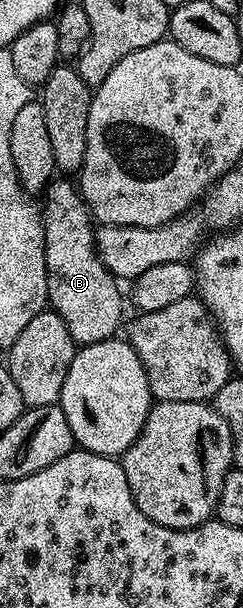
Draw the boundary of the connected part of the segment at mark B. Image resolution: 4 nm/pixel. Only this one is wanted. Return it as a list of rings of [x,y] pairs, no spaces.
[[[59,180],[53,181],[49,185],[46,191],[46,197],[48,197],[48,203],[43,203],[42,206],[42,217],[44,219],[44,255],[46,256],[46,272],[48,273],[48,300],[51,306],[51,309],[56,312],[58,316],[65,321],[67,331],[70,332],[70,336],[73,337],[73,340],[77,347],[89,346],[90,344],[98,344],[102,340],[113,337],[117,333],[116,330],[120,326],[120,321],[124,318],[124,302],[126,306],[126,298],[120,295],[120,290],[118,287],[118,280],[113,276],[108,269],[103,266],[100,262],[100,257],[96,255],[96,248],[94,245],[94,219],[88,209],[88,205],[84,203],[83,198],[80,197],[79,189],[75,185],[72,186],[71,181],[60,180],[64,182],[59,182]]]

